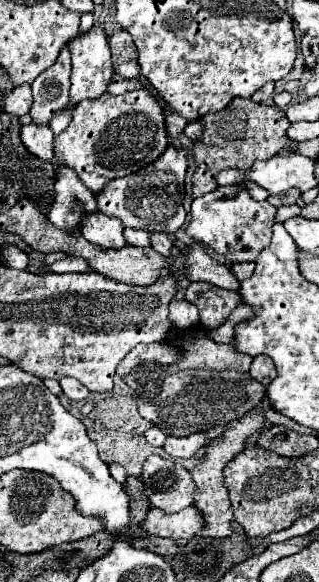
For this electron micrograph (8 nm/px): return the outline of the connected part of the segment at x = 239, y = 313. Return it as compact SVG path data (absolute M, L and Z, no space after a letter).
M237 306L235 310L233 310L233 314L227 318L227 322L231 322L231 324L239 324L239 322L245 322L245 320L249 320L249 318L253 318L253 314L255 314L255 310L251 310L249 306Z

